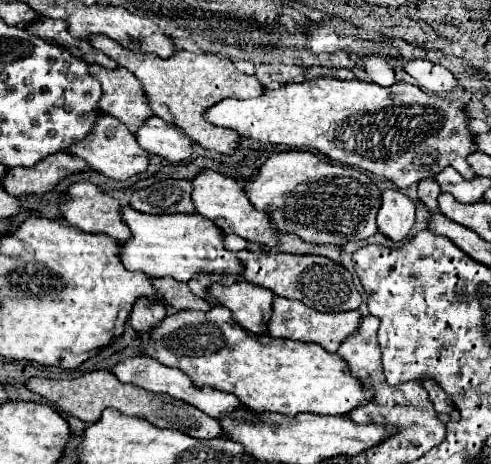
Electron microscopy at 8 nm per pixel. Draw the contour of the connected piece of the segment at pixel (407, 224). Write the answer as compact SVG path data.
M392 189L382 193L382 207L378 211L378 231L384 237L396 243L406 239L410 229L414 227L414 219L416 207L406 195Z

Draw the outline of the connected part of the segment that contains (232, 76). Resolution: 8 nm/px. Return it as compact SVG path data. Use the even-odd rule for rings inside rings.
M92 35L90 43L98 51L114 59L120 67L126 67L132 75L136 75L136 79L142 81L154 115L180 127L188 137L192 137L204 149L214 149L222 155L234 155L238 151L240 135L236 135L236 131L232 129L222 129L208 123L204 119L204 113L206 109L210 109L212 105L216 105L226 97L234 97L234 99L260 97L264 93L264 87L256 77L248 77L240 73L230 59L218 55L208 55L208 53L194 55L188 51L178 51L170 59L158 59L158 55L152 53L128 51L120 47L114 39L108 39L104 35Z

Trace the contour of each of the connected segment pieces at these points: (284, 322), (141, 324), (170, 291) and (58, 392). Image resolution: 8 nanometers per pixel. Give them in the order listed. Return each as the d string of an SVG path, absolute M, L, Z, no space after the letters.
M274 297L274 311L272 319L268 323L268 331L272 337L282 337L282 339L296 339L296 341L310 341L318 343L328 351L338 351L338 347L350 337L354 331L358 331L362 315L358 311L346 311L346 313L320 313L312 311L310 307L304 307L304 303L296 303L290 299L280 299Z
M138 301L136 307L132 309L130 325L134 327L136 335L140 337L140 335L150 333L156 327L156 323L160 323L164 317L166 317L166 311L160 301L152 303L152 305L148 305L146 301Z
M164 277L164 279L152 279L154 287L164 295L164 301L168 303L170 309L180 311L180 309L196 309L196 311L208 311L210 303L206 303L204 299L196 297L186 283L180 283L172 277Z
M92 371L92 373L86 373L78 379L64 379L64 381L32 377L26 385L34 393L46 397L48 401L58 405L66 413L72 413L74 417L78 417L86 423L94 423L102 415L104 409L116 407L124 415L140 417L140 419L146 419L146 421L150 421L152 425L156 425L160 429L176 429L176 431L188 433L190 437L196 437L196 439L212 439L212 437L222 437L224 435L220 423L216 419L204 415L200 409L196 409L196 407L192 407L184 401L174 401L168 395L150 393L150 391L144 391L136 385L120 383L116 379L116 375L112 375L110 371Z

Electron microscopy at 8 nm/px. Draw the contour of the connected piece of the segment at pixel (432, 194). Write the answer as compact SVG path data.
M424 179L424 181L418 183L418 197L430 213L438 211L438 201L436 201L438 195L440 195L440 187L434 179Z

